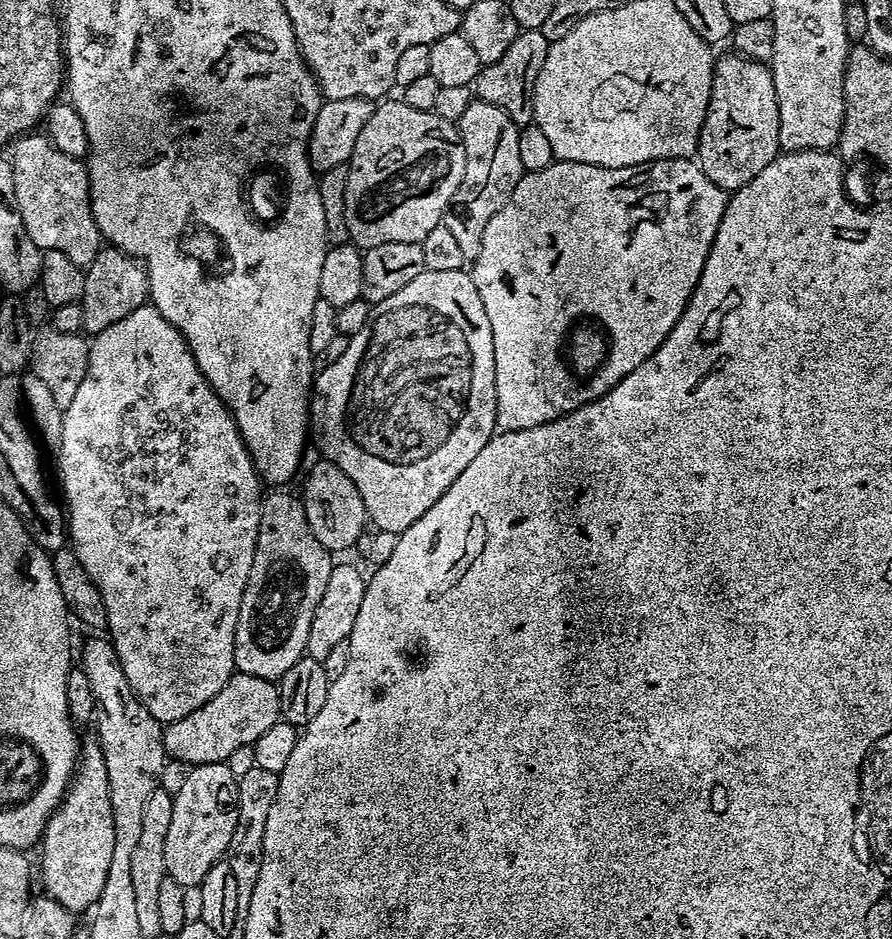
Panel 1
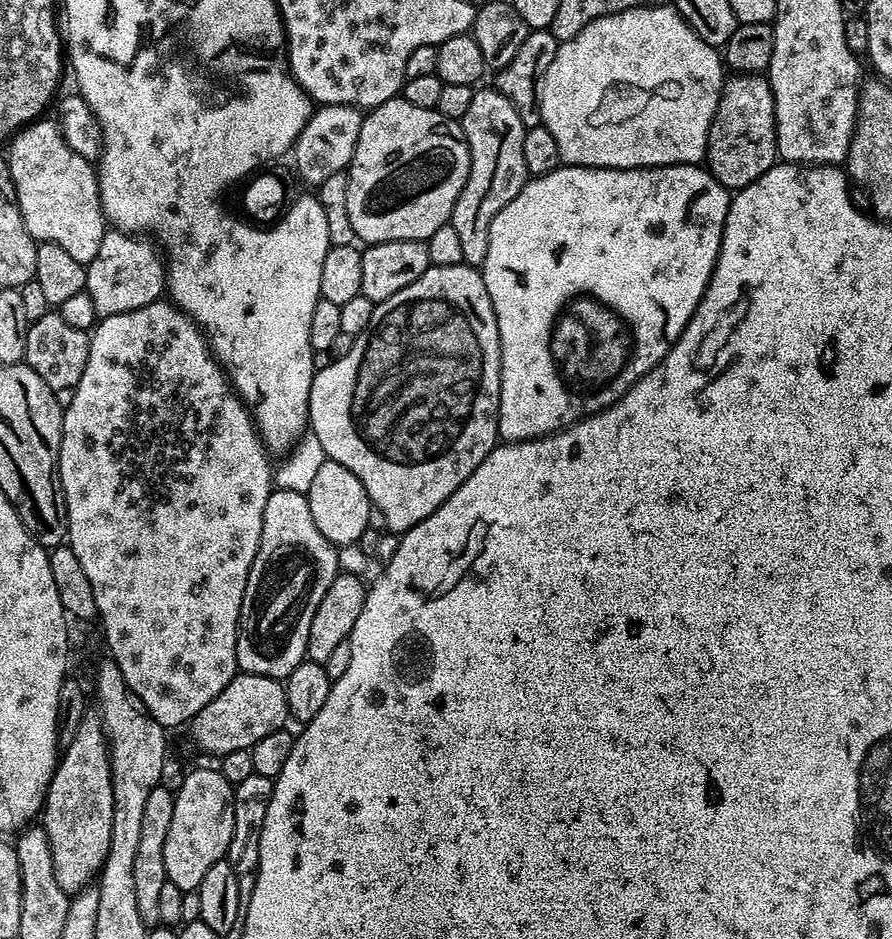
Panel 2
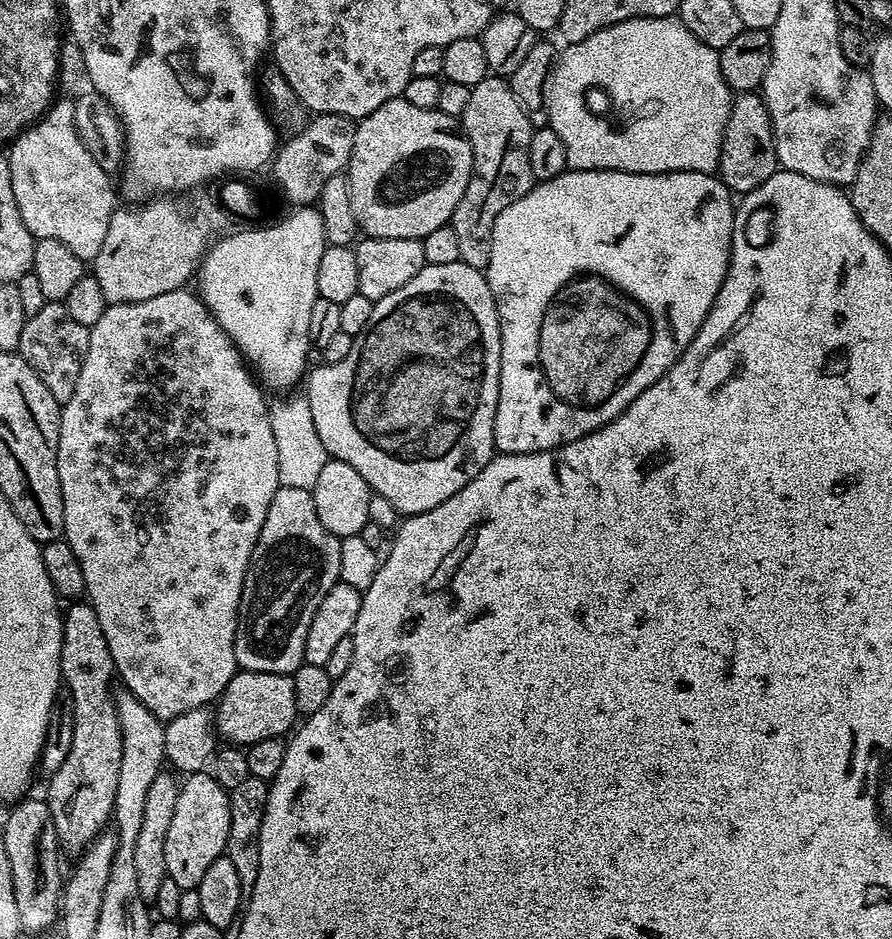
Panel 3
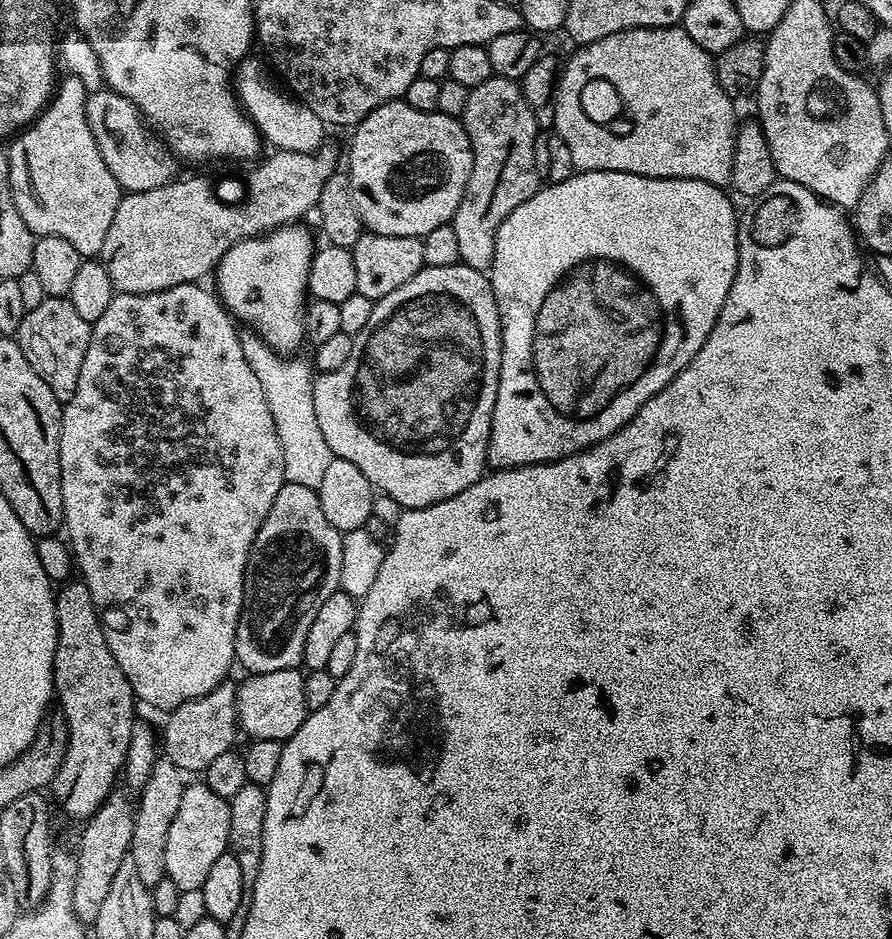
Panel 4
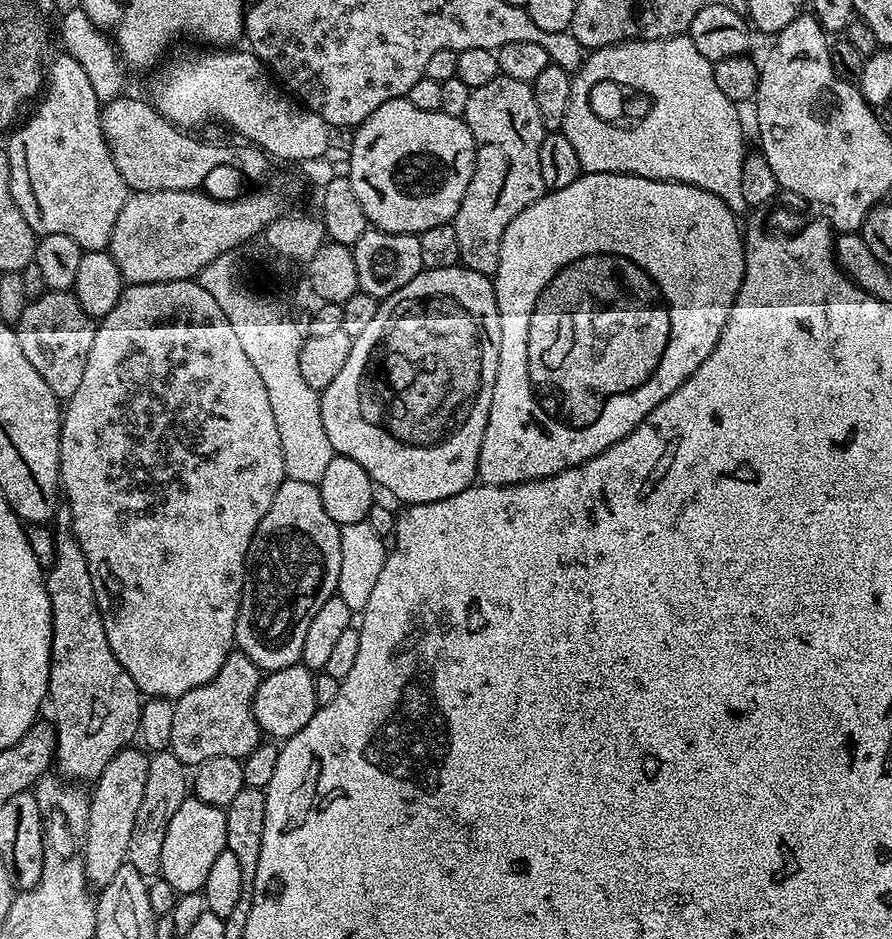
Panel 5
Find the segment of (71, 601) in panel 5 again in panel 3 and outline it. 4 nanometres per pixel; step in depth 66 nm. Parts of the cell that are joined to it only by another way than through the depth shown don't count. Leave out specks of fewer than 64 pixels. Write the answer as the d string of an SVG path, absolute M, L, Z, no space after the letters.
M72 602L63 609L64 633L60 655L60 679L70 694L74 706L74 738L70 742L70 754L58 771L51 773L46 799L54 818L54 830L65 853L79 854L87 848L95 836L105 831L112 820L114 794L118 794L118 774L122 770L122 730L118 726L114 677L116 667L110 658L110 646L106 646L106 634L98 622L98 614L87 602Z

